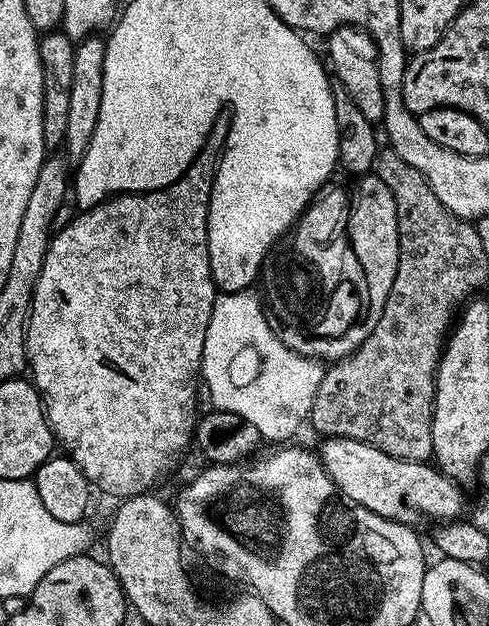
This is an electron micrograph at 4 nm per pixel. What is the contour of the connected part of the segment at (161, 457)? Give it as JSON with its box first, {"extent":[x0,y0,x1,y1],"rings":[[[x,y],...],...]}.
{"extent":[25,193,218,480],"rings":[[[122,193],[104,199],[102,203],[97,203],[93,207],[82,210],[81,215],[77,215],[73,220],[70,218],[64,224],[65,228],[61,232],[54,234],[49,240],[49,248],[47,249],[47,257],[43,261],[43,269],[39,273],[39,281],[33,290],[31,306],[28,308],[29,323],[25,327],[25,345],[28,355],[28,370],[33,370],[31,376],[32,382],[43,396],[43,406],[45,409],[45,417],[49,420],[49,427],[53,430],[53,438],[58,444],[65,446],[64,454],[76,463],[77,468],[85,474],[86,480],[93,475],[93,453],[95,453],[95,443],[115,443],[111,445],[111,449],[119,449],[121,453],[125,451],[125,455],[135,455],[135,465],[137,461],[141,461],[145,467],[149,465],[161,465],[167,461],[169,463],[169,447],[182,447],[186,452],[190,450],[191,444],[194,442],[195,420],[198,418],[197,413],[197,387],[199,391],[199,376],[201,373],[201,358],[203,357],[203,345],[207,337],[207,325],[211,321],[211,313],[213,312],[213,303],[217,300],[218,289],[213,284],[213,274],[211,273],[211,265],[209,264],[209,250],[206,247],[165,247],[165,219],[161,219],[161,215],[133,215],[133,196],[131,193]]]}

